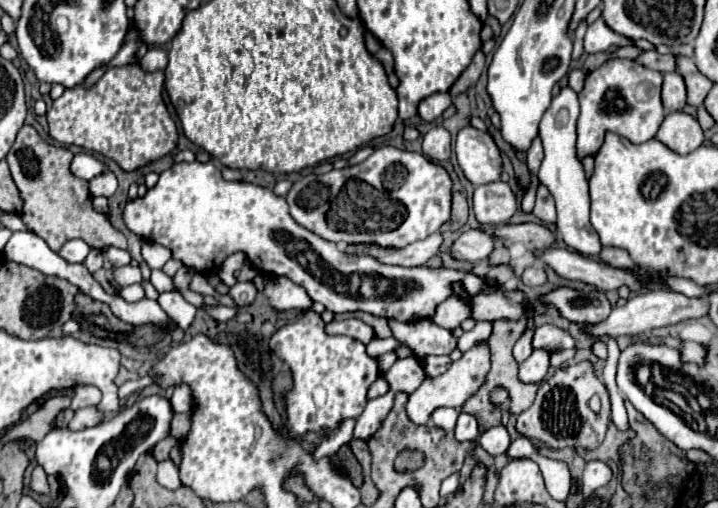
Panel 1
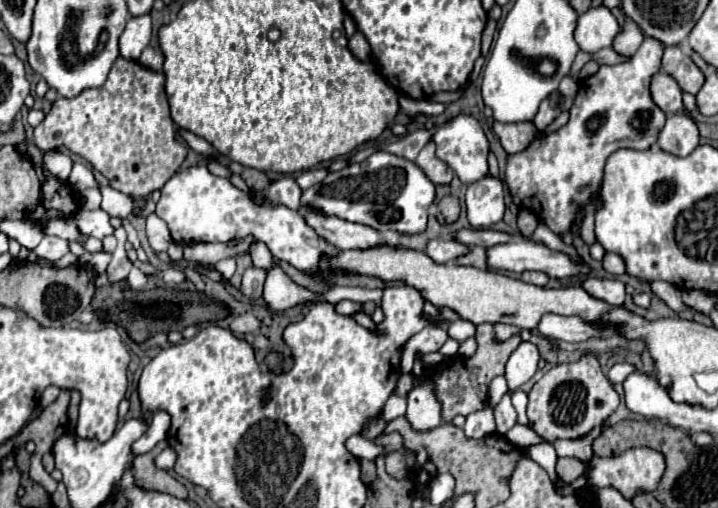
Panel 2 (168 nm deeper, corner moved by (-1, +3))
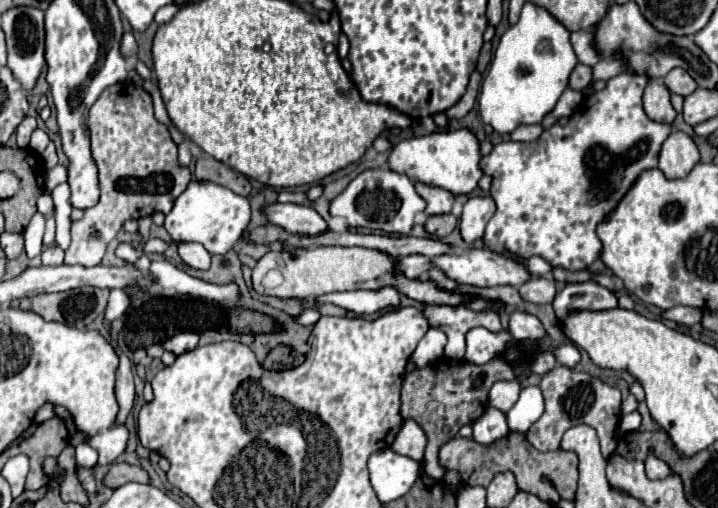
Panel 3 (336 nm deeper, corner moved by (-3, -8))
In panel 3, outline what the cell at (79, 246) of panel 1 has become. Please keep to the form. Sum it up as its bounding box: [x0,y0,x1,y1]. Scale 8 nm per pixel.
[42,245,64,267]

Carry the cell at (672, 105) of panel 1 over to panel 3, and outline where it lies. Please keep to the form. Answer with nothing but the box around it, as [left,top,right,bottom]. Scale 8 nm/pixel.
[644,79,676,125]

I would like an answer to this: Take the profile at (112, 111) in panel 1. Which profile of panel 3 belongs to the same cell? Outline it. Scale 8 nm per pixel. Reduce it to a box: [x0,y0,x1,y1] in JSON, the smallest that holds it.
[64,81,190,267]

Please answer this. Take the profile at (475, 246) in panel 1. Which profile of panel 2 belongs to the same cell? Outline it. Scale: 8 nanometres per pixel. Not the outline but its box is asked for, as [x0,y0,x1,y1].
[426,238,468,264]

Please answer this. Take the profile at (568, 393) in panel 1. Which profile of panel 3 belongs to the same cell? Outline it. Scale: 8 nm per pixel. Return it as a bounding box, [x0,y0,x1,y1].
[526,365,620,457]

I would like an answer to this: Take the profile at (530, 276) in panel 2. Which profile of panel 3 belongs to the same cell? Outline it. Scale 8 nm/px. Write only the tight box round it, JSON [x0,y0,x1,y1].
[520,277,556,303]

